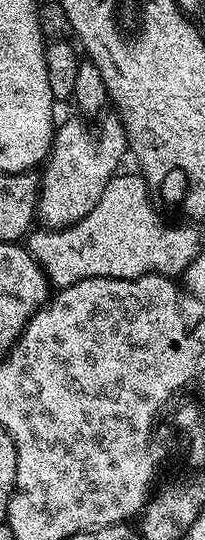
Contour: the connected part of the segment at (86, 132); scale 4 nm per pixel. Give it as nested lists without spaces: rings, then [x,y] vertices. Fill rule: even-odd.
[[[108,114],[100,116],[97,131],[92,131],[81,117],[69,119],[54,130],[53,145],[40,172],[37,193],[37,219],[45,222],[42,224],[46,228],[70,227],[87,217],[87,213],[99,205],[103,189],[107,189],[114,175],[118,174],[120,167],[117,166],[127,155],[129,142],[121,120],[116,114]]]

